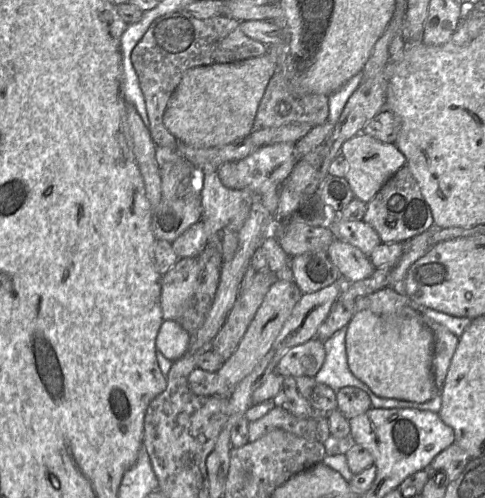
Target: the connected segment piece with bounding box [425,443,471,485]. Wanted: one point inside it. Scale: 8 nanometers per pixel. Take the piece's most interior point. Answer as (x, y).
(450, 462)

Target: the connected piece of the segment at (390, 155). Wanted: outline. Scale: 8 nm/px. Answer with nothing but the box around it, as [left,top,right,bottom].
[340,132,406,203]

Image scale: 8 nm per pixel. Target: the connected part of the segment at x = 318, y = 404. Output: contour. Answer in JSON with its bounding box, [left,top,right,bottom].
[294,376,338,414]

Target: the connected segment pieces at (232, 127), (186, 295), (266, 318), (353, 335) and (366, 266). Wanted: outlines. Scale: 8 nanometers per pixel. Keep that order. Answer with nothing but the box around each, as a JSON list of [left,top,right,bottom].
[[163,53,277,148],[161,257,200,320],[215,279,301,397],[346,307,439,402],[326,238,376,283]]

